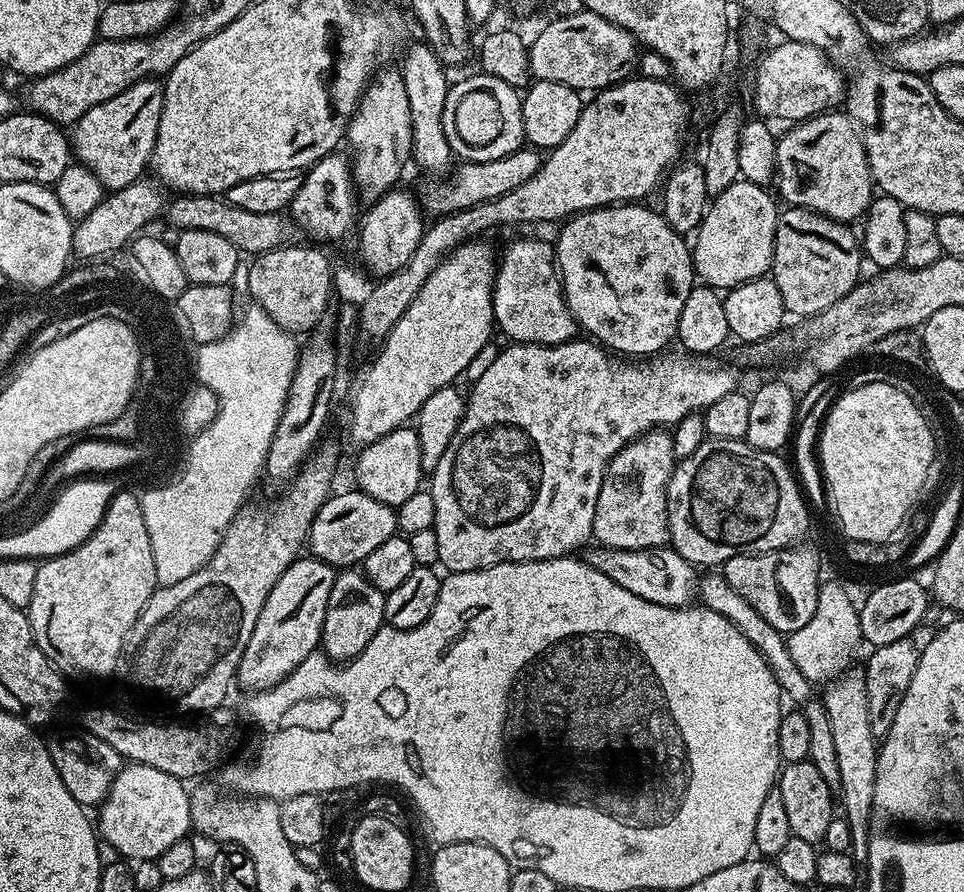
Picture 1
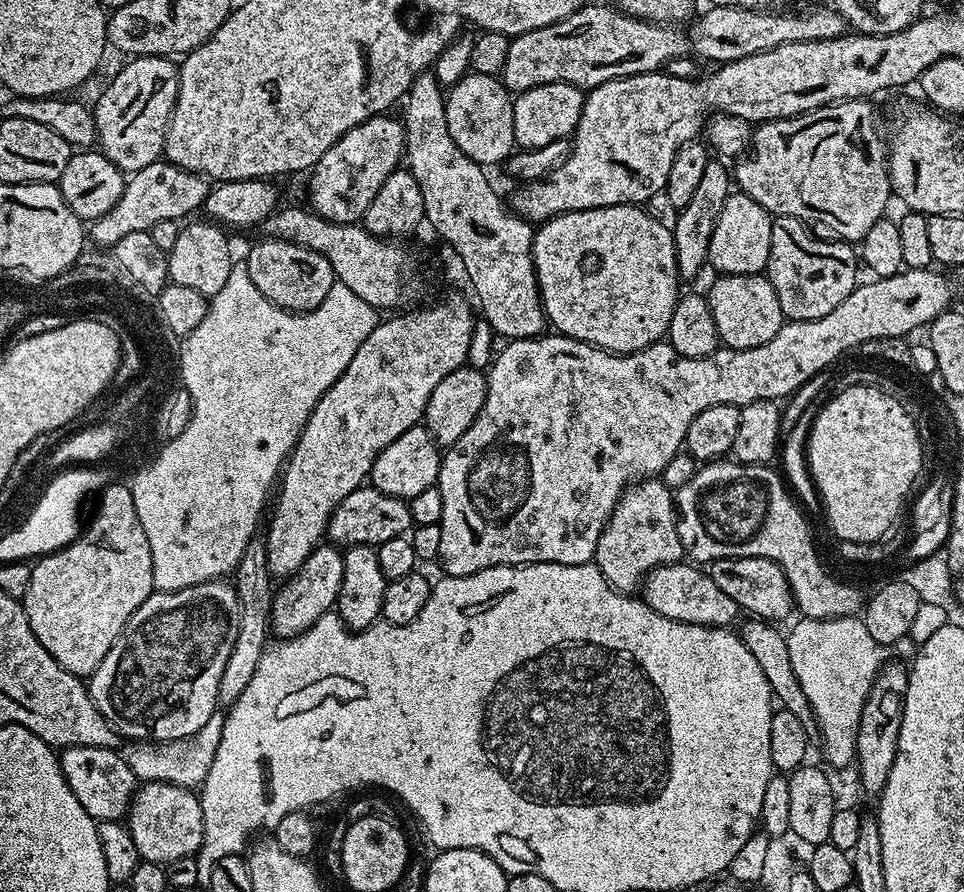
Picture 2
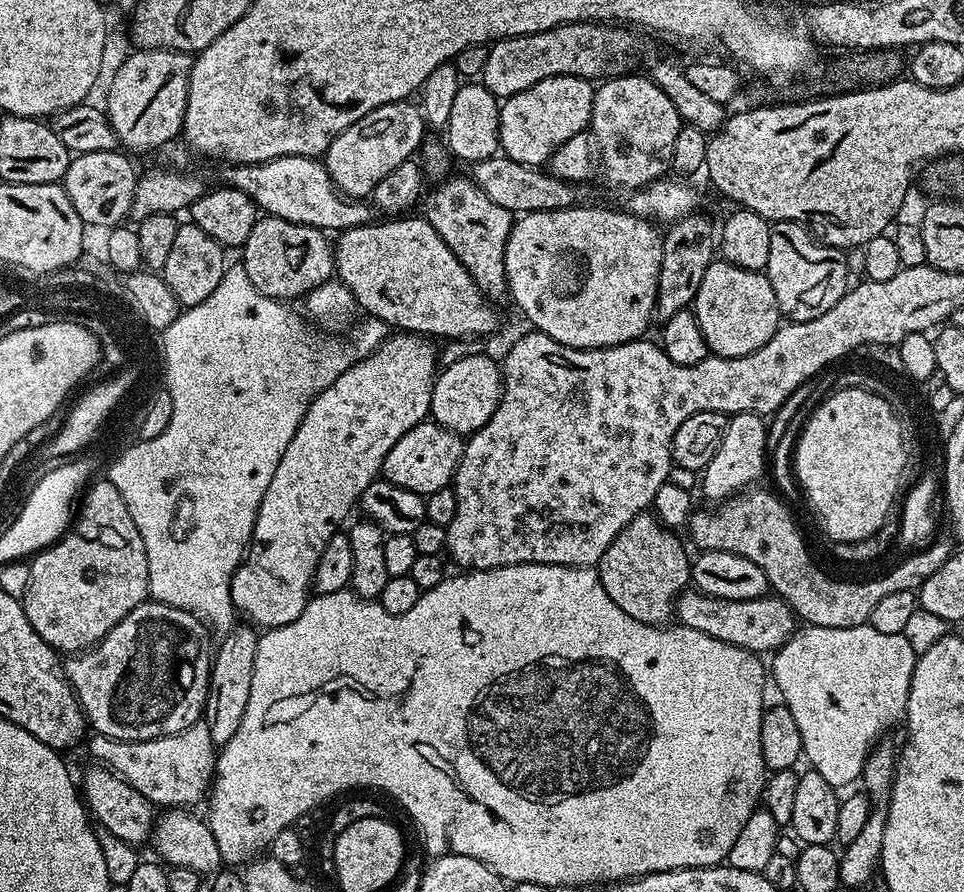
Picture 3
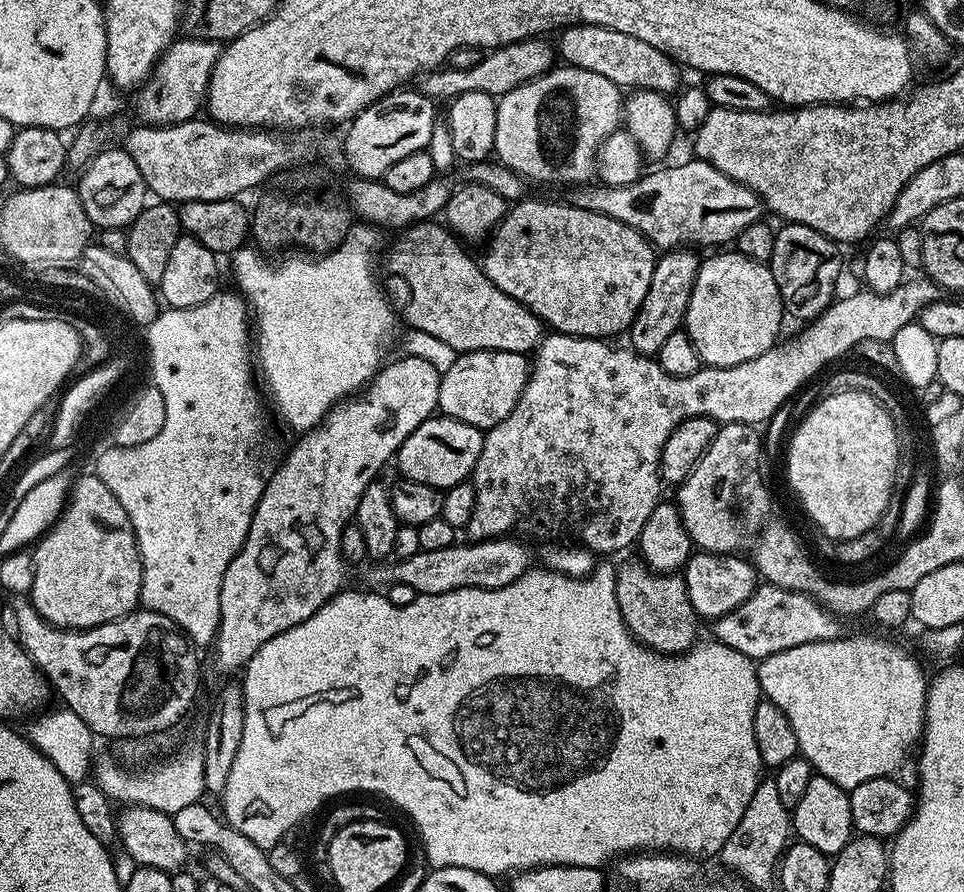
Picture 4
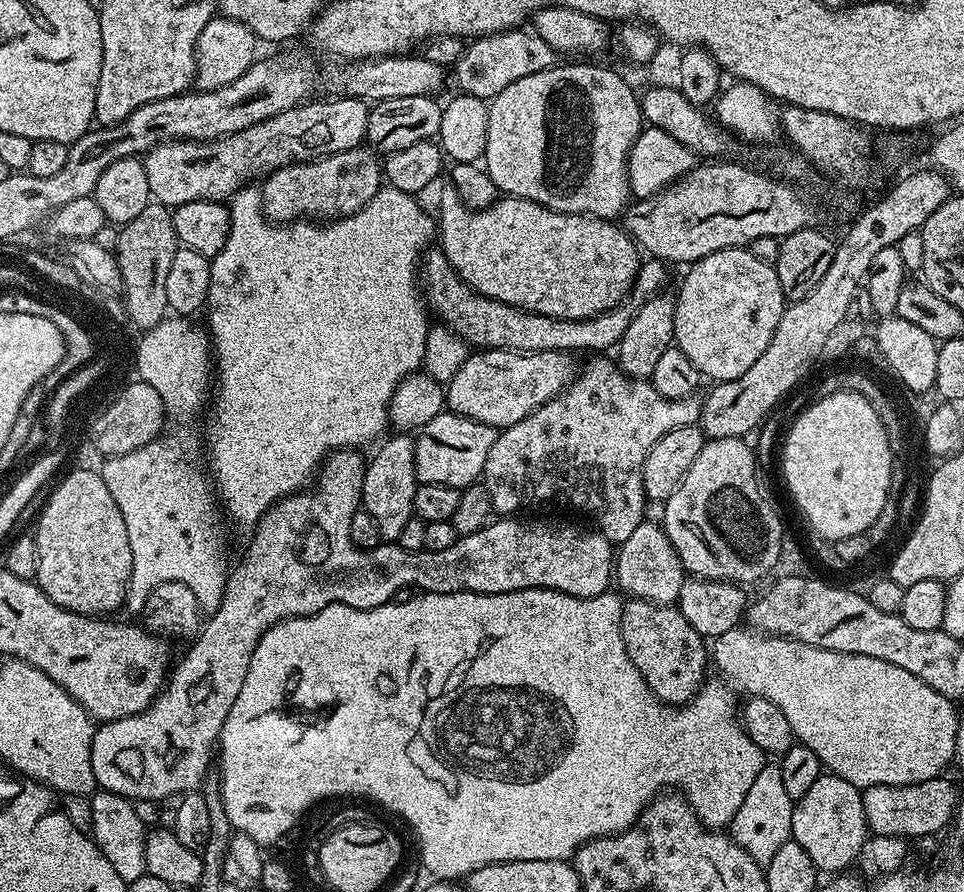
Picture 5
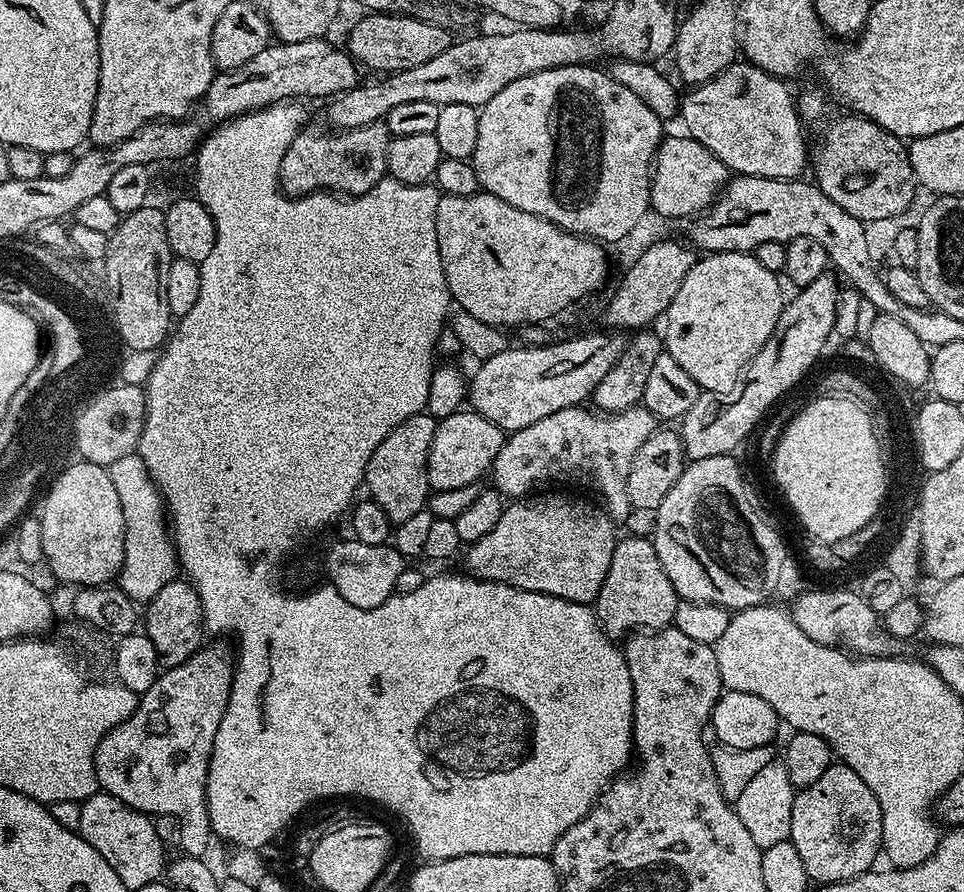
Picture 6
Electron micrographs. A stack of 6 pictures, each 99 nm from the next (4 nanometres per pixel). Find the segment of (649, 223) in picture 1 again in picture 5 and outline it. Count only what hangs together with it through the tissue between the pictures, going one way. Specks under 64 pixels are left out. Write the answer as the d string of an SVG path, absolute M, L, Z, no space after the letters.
M448 190L444 193L438 213L438 240L440 236L438 248L448 259L448 264L456 271L456 275L472 291L487 296L489 300L497 300L503 304L509 304L511 308L519 308L526 312L537 312L543 316L558 318L559 320L586 320L593 316L599 316L601 312L607 312L608 309L621 303L631 293L632 286L636 283L636 274L639 272L642 263L641 257L636 257L636 252L638 253L637 245L623 227L620 227L620 229L615 228L616 226L613 221L599 220L596 216L568 216L565 212L555 212L549 208L543 208L541 204L515 198L500 198L489 204L487 208L473 210L460 199L455 191Z

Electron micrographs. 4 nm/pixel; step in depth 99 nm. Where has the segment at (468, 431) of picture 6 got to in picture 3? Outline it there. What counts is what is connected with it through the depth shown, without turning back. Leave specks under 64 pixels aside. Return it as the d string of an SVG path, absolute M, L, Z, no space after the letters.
M421 422L402 434L398 442L394 442L390 454L386 454L384 459L382 476L394 486L427 498L434 494L434 490L442 490L451 485L463 453L464 440L457 433L446 430L435 422Z

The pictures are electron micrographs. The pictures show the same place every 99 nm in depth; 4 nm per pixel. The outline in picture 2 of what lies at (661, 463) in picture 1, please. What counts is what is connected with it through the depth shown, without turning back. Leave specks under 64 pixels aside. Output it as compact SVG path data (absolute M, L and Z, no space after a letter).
M645 478L629 484L624 489L619 502L614 506L612 517L606 522L598 538L594 557L596 568L602 570L610 587L625 594L635 593L643 585L649 572L653 572L655 568L663 564L678 564L685 559L682 538L678 538L677 515L673 489L666 487L663 479Z

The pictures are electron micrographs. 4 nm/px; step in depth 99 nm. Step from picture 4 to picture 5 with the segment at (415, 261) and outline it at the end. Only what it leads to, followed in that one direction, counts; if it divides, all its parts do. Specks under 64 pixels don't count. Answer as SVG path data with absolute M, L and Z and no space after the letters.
M433 250L432 253L430 252L431 251L429 251L427 255L423 257L423 260L422 260L422 288L423 288L423 291L424 291L424 288L426 291L428 291L428 300L426 296L427 307L431 309L431 311L433 308L433 310L436 311L438 315L440 315L441 322L439 321L439 323L441 325L447 326L449 329L451 329L453 333L455 333L456 331L457 334L460 335L462 339L469 340L470 343L476 344L472 346L475 346L477 349L480 349L480 350L490 349L490 348L503 348L505 350L515 350L518 352L567 352L569 354L577 354L576 352L592 352L588 354L600 354L600 353L603 353L603 352L600 352L603 350L603 348L615 349L617 345L619 345L619 342L622 336L626 334L626 328L630 326L630 322L633 320L633 318L635 318L636 310L638 308L641 308L643 304L646 303L646 301L649 300L651 296L657 295L657 293L659 293L661 289L663 289L660 287L662 287L664 284L665 265L663 263L660 263L660 262L641 263L640 270L636 274L636 283L633 284L630 295L623 302L616 304L615 307L608 309L607 312L601 312L599 316L593 316L586 320L559 320L558 318L550 318L549 316L543 316L542 314L538 314L537 312L526 312L519 308L511 308L509 304L503 304L502 302L498 302L497 300L489 300L487 296L482 296L480 295L479 292L472 291L472 289L469 288L468 285L465 284L464 281L461 280L459 276L456 275L456 271L454 271L454 269L450 267L450 265L448 264L448 259L444 257L443 252L439 250Z

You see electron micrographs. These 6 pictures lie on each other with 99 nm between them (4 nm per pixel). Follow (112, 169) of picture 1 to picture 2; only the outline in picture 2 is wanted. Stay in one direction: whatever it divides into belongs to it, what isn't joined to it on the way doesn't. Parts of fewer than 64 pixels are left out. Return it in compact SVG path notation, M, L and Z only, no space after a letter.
M138 56L127 61L128 65L109 82L104 93L94 103L96 117L96 138L99 151L104 153L114 166L118 166L125 174L133 174L159 161L164 155L164 139L168 123L174 110L174 102L178 98L178 82L180 69L175 59L167 56Z

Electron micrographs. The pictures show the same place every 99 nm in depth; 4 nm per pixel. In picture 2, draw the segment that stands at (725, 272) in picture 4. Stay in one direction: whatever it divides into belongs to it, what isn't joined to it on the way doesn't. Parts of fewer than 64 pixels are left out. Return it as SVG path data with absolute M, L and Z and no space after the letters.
M767 275L715 277L712 289L706 292L708 305L716 319L721 345L725 348L753 348L762 346L762 342L770 342L774 334L786 322L784 311L778 306L778 294L774 294L774 286Z

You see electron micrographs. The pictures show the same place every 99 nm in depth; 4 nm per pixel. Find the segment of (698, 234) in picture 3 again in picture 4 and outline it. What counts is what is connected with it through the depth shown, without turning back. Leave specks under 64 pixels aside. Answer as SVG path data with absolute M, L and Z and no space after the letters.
M691 247L678 248L668 250L657 259L654 266L654 278L650 278L650 290L646 290L646 298L642 298L642 306L638 310L638 314L634 318L630 329L630 347L633 352L640 353L641 356L655 357L658 350L662 350L662 345L665 344L666 338L670 338L670 334L681 331L684 315L686 314L686 306L690 306L690 294L694 282L698 278L698 270L700 269L701 257L695 256Z

